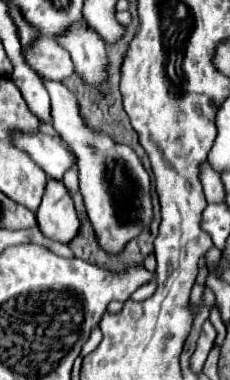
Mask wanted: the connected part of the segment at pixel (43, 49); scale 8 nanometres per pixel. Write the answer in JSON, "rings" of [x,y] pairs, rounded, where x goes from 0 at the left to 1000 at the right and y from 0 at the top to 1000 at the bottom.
{"rings":[[[174,95],[139,105],[96,126],[96,147],[183,211],[278,211],[322,189],[304,142],[226,100]]]}

